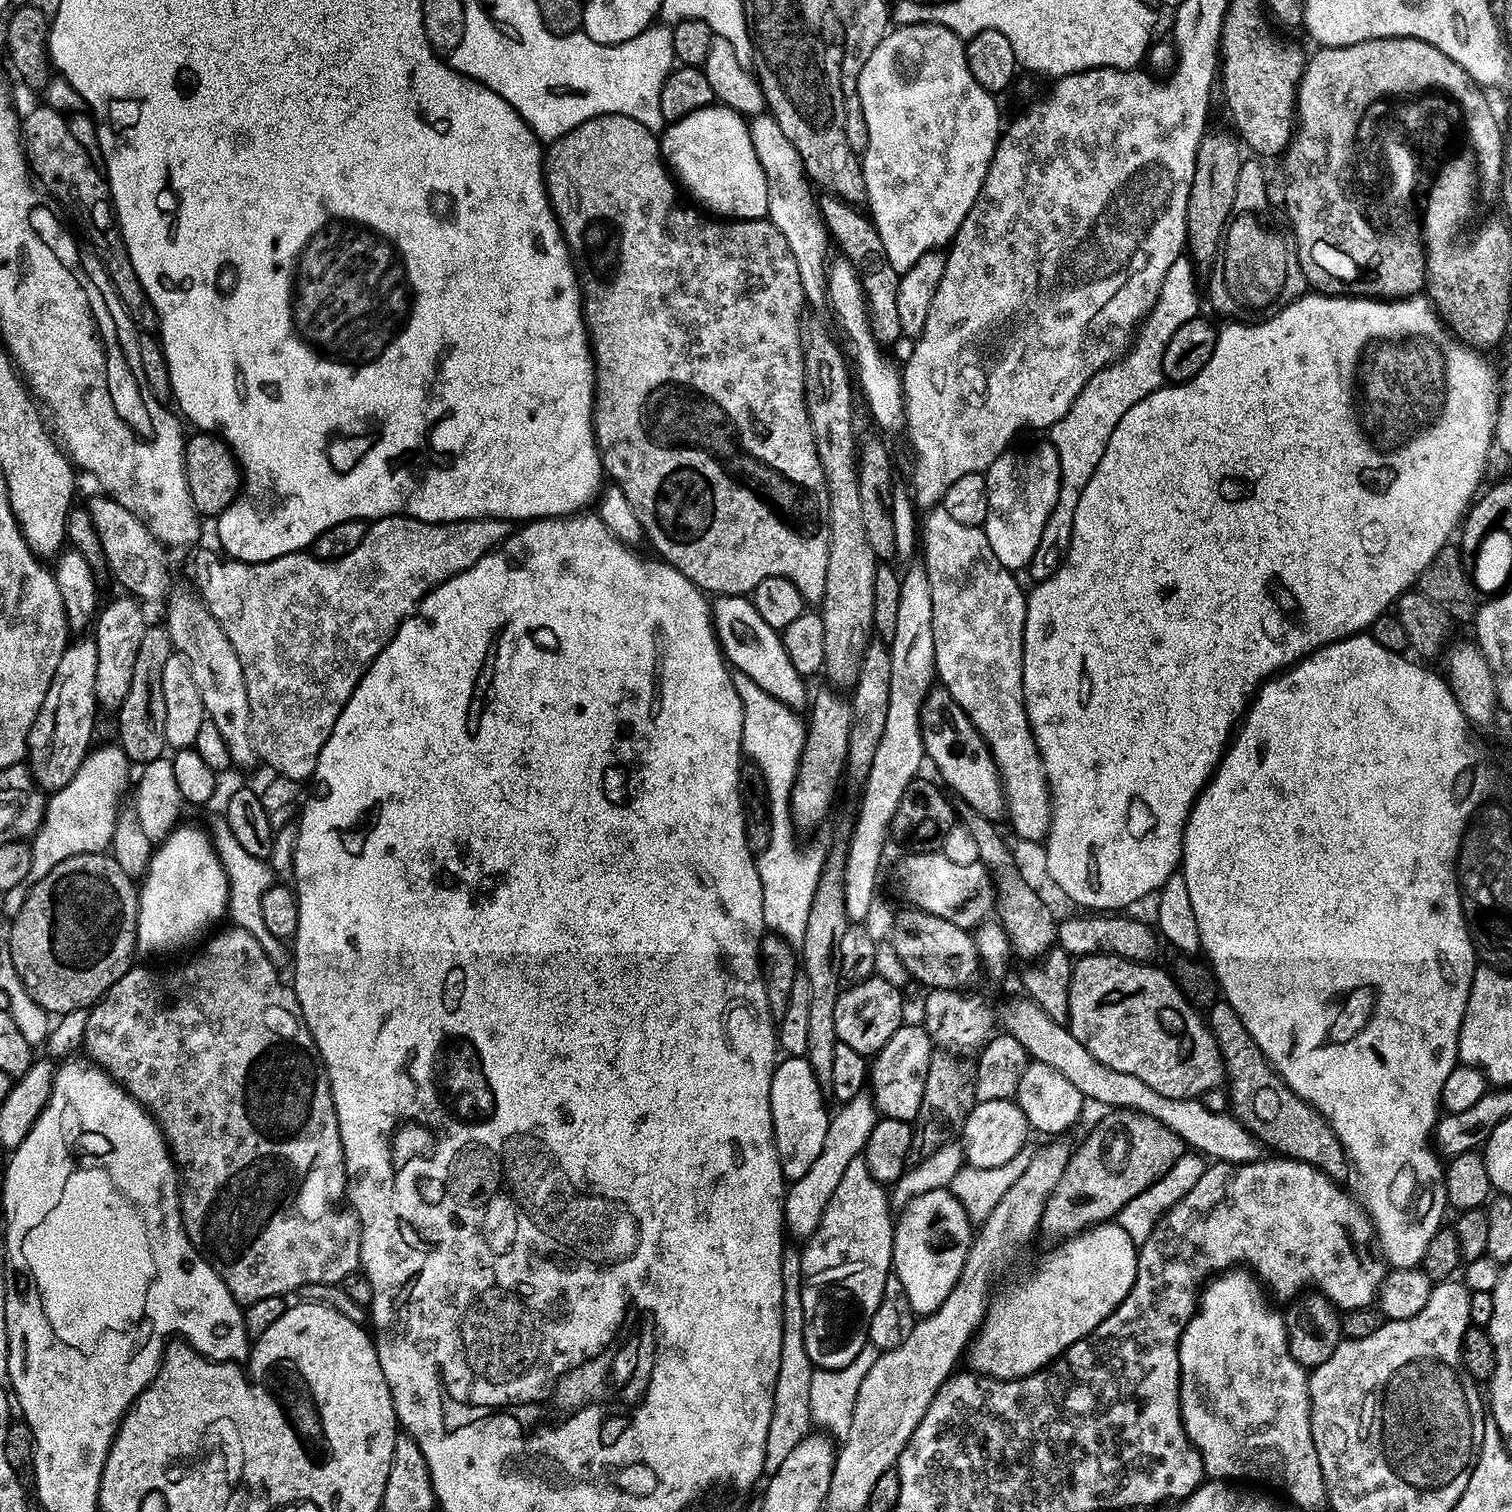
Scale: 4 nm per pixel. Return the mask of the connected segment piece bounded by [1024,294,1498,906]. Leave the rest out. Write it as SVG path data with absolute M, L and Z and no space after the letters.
M1305 294L1293 304L1285 306L1278 314L1274 314L1274 318L1264 320L1260 324L1228 322L1225 325L1224 329L1221 327L1216 333L1216 345L1214 354L1210 354L1210 362L1206 362L1204 369L1193 380L1186 384L1161 386L1134 406L1130 406L1126 414L1122 414L1122 422L1114 426L1114 434L1110 434L1110 442L1106 442L1106 450L1094 474L1080 492L1072 515L1072 538L1068 541L1068 551L1064 553L1062 563L1051 578L1039 581L1035 585L1036 589L1027 597L1028 613L1024 623L1024 709L1028 711L1028 724L1032 727L1032 737L1036 739L1040 760L1044 763L1044 774L1048 777L1053 807L1052 823L1046 837L1048 849L1044 852L1044 868L1048 871L1049 878L1061 888L1061 893L1065 897L1072 892L1092 888L1110 894L1114 900L1124 900L1132 906L1136 904L1136 900L1150 895L1151 892L1152 895L1159 893L1164 883L1181 867L1184 823L1188 821L1188 814L1196 802L1196 797L1216 771L1216 766L1224 755L1226 745L1242 713L1247 709L1253 693L1277 670L1295 665L1296 661L1304 659L1312 652L1317 652L1325 644L1332 644L1336 640L1344 639L1345 636L1355 636L1371 629L1372 623L1385 615L1393 607L1394 602L1415 585L1412 583L1419 576L1421 579L1427 573L1430 562L1434 562L1434 558L1444 549L1444 545L1453 539L1452 531L1455 533L1461 527L1477 495L1476 487L1484 476L1484 467L1488 464L1488 451L1494 448L1498 372L1492 369L1491 362L1484 357L1487 355L1469 348L1448 331L1436 309L1423 295L1417 294L1387 301L1375 298Z

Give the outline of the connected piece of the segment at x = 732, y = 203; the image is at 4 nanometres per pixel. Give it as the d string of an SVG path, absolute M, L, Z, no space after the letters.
M719 102L696 108L680 120L671 121L663 129L659 142L660 155L666 161L667 167L675 173L678 180L680 175L679 183L684 183L692 191L693 198L701 200L709 208L709 213L733 220L763 220L767 217L768 176L764 173L764 162L756 153L749 121L741 113L726 108Z

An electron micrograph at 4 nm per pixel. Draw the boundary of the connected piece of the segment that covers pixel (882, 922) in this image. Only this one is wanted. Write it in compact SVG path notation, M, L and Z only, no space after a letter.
M876 899L870 904L869 913L864 921L866 927L865 936L871 943L878 946L882 943L890 946L891 950L896 952L900 959L900 964L917 980L920 984L925 984L925 989L951 988L953 990L968 990L976 980L976 975L982 972L982 965L979 954L976 952L975 937L965 928L960 928L956 923L948 919L938 918L929 912L917 908L902 910L897 915L894 912L884 910L883 899Z

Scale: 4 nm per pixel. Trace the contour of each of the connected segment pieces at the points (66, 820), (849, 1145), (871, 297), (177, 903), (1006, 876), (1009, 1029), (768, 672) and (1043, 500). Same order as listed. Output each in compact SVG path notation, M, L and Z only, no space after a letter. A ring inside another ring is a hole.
M119 743L93 747L87 758L78 766L74 778L66 782L57 792L47 797L44 819L31 837L32 861L29 885L44 880L58 862L66 862L74 854L104 852L111 845L118 813L121 811L120 795L128 778L130 761Z
M867 1095L856 1096L843 1105L840 1113L833 1115L828 1122L826 1146L822 1146L822 1154L814 1161L814 1166L802 1174L802 1178L791 1181L787 1185L784 1198L784 1223L789 1237L804 1236L811 1238L822 1222L830 1198L834 1198L834 1190L838 1190L838 1182L842 1182L842 1174L846 1174L846 1166L854 1162L867 1146L867 1139L878 1119L876 1105Z
M824 194L821 197L821 200L820 197L818 200L821 221L835 247L837 244L841 248L839 251L842 256L853 264L854 270L860 276L864 300L868 303L872 336L881 346L892 344L896 339L900 340L902 335L898 320L897 295L901 273L896 272L894 266L890 266L890 258L886 258L886 249L882 247L882 238L876 225L872 223L871 215L837 196Z
M177 826L163 837L155 845L148 869L143 873L143 880L144 885L141 883L138 888L140 909L136 919L136 946L141 953L172 952L191 940L199 941L205 935L204 928L222 919L229 911L228 872L220 860L219 851L214 847L214 840L200 828Z
M963 802L955 805L954 812L958 817L958 824L964 827L974 840L974 846L979 852L979 863L997 880L994 886L994 912L995 915L1000 915L998 923L1008 936L1011 953L1016 958L1018 956L1026 960L1024 962L1041 959L1056 944L1057 917L1052 917L1047 902L1020 877L1020 872L1016 869L1016 860L1012 857L1007 842L1000 837L997 825Z
M1021 998L1012 1006L1012 1010L1008 1017L1004 1020L1003 1028L1007 1035L1012 1036L1024 1048L1025 1053L1033 1060L1042 1062L1052 1066L1058 1070L1060 1074L1064 1075L1068 1081L1072 1082L1082 1096L1087 1100L1094 1100L1103 1107L1113 1108L1116 1110L1129 1110L1133 1112L1140 1112L1148 1115L1158 1121L1160 1124L1166 1126L1171 1132L1179 1136L1181 1141L1188 1147L1192 1146L1194 1149L1210 1156L1209 1159L1230 1163L1230 1164L1244 1164L1252 1163L1261 1157L1262 1146L1261 1143L1252 1136L1250 1131L1245 1128L1239 1120L1228 1115L1216 1114L1214 1111L1206 1108L1203 1101L1199 1099L1176 1099L1168 1098L1164 1094L1160 1094L1156 1090L1151 1090L1146 1082L1139 1081L1130 1074L1122 1074L1110 1067L1098 1062L1089 1051L1076 1038L1074 1038L1071 1029L1068 1029L1063 1023L1056 1022L1048 1017L1040 1007L1034 1002Z
M743 595L724 596L717 600L720 601L717 604L715 601L714 604L714 624L725 661L737 673L740 671L744 680L752 680L763 692L778 698L787 708L800 710L803 704L805 707L810 700L810 691L808 692L807 686L804 685L807 684L805 677L800 676L798 670L794 670L794 662L790 662L777 629L766 626L766 622L762 622L758 615L752 614L748 617L744 612L751 613L753 606L751 599ZM743 628L757 632L757 636L736 636L736 632L742 631Z
M1044 442L1033 452L1012 452L1005 450L983 473L989 508L982 525L994 558L1002 562L1009 572L1016 574L1027 569L1036 558L1036 551L1042 542L1046 522L1056 509L1060 493L1060 459L1051 443Z

